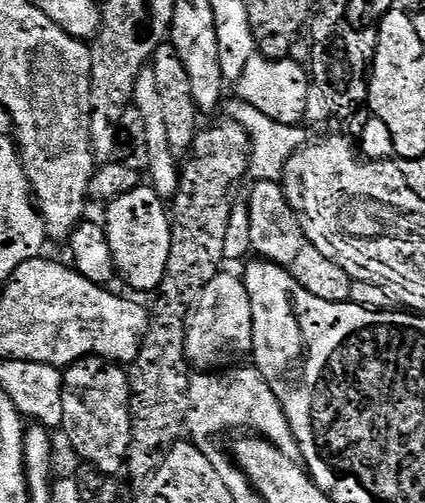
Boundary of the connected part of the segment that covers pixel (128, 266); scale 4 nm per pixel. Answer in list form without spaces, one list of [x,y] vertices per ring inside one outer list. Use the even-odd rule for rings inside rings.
[[[150,186],[131,188],[109,201],[104,235],[110,248],[113,267],[129,287],[131,284],[134,288],[154,288],[164,279],[170,249],[163,246],[162,206],[163,201]]]

